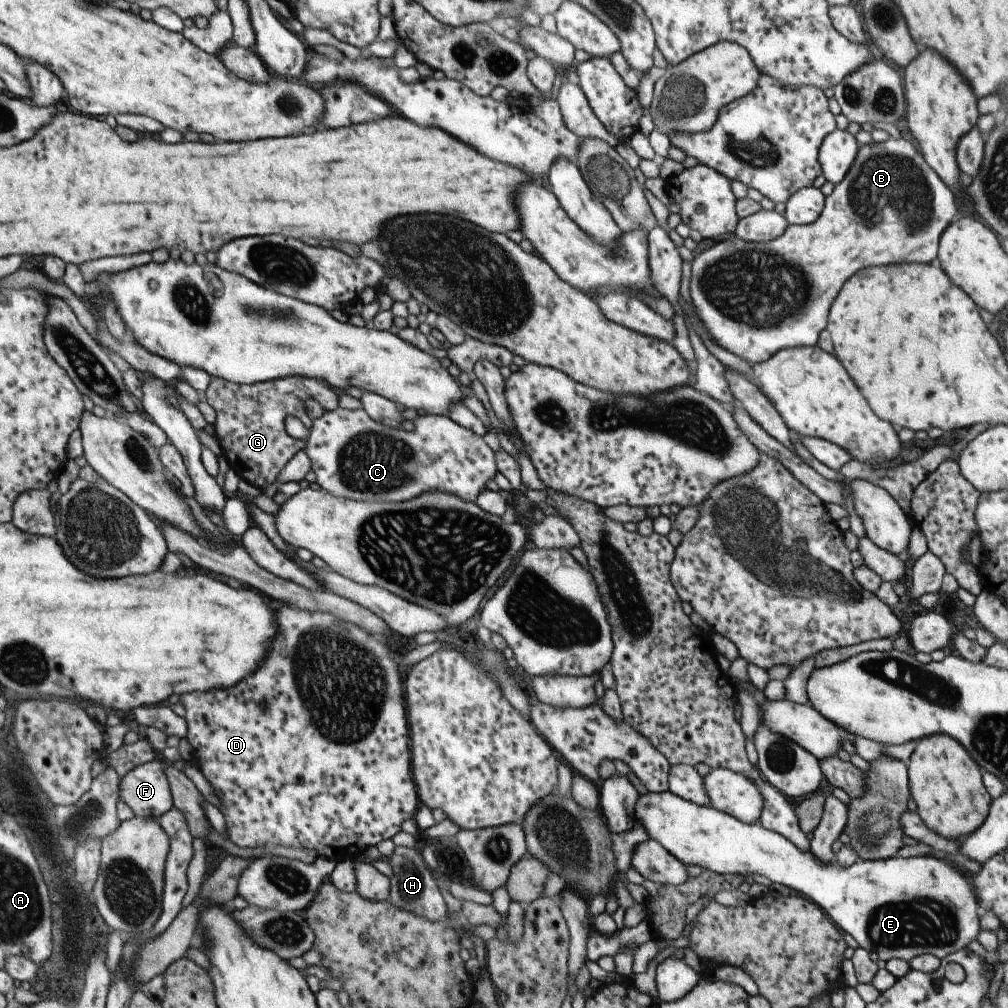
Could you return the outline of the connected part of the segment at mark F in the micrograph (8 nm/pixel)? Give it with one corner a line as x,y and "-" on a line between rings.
158,756
149,762
136,766
124,777
119,777
117,794
119,799
133,811
134,816
157,820
172,807
172,796
164,773
164,766
165,761

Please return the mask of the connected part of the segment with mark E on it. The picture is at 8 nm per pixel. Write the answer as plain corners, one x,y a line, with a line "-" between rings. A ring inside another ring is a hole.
663,791
658,793
645,792
637,797
635,806
633,807
634,824
637,822
641,824
645,834
648,838
658,842
673,858
676,858
679,862
682,862
686,867
689,865
696,866
719,875
749,875
755,873
765,876
771,882
777,882
777,884
783,884
790,890
796,890
799,895
807,897
813,901
820,909
829,917
833,924
838,928
840,932
847,932
858,946
870,952
874,959
887,961
890,958
900,958
905,962
910,961
919,955
933,955
938,959
942,959
948,954
955,951
965,949
967,944
971,940
975,939
979,930
979,917
981,916
981,910
978,906
978,900
972,887
972,884
968,881
968,878
964,875
963,871
960,871
957,867
942,861
941,859
931,857
889,857
888,859
878,861
855,861
851,866
840,867
839,865
826,863
820,863
813,858
813,855
809,851
800,851
792,842
789,842
783,835
778,835
775,831
767,830
763,828
758,822
750,825
743,824
739,820
735,820
728,814
719,812
709,806
696,805
689,802
687,799
679,798
675,796
671,791

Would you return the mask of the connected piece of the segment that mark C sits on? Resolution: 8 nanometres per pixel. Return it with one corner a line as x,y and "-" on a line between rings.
337,407
325,411
319,418
312,420
305,444
310,469
315,475
315,486
332,496
354,501
403,502
419,496
421,492
439,491
473,503
479,492
485,489
485,482
493,479
497,472
494,453
482,436
455,424
447,415
420,415
412,423
415,429
407,432
375,422
363,409

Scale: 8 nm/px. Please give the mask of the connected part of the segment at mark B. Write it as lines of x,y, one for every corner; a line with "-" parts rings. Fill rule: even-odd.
889,137
880,143
871,142
864,146
858,147
857,154
849,167
847,174
833,187
833,190
824,198
823,210
819,216
808,225
787,225
787,228
777,238
764,243
750,243
737,238
731,234
731,238
723,240
709,246
707,250
699,252
697,256
690,260
690,277
689,277
689,298
694,308
694,314
699,321
703,323
706,332
717,346
723,348
731,354
735,354
737,358
745,360
747,363
755,364
767,360
772,354
778,350
798,347
798,346
813,346
816,344
819,332
825,328
827,324
827,310
829,304
833,302
833,298
837,296
841,284
855,274
861,268
867,266
879,266
879,264
895,264
897,262
931,262
936,256
938,249
938,240
941,233
947,228
951,220
958,217
956,198
952,190
947,188
947,185
937,176
937,173
930,168
924,161
921,153
915,150
911,142
899,137
893,139
-
749,290
759,290
759,298
761,300
771,300
771,306
759,304
757,296
753,296

